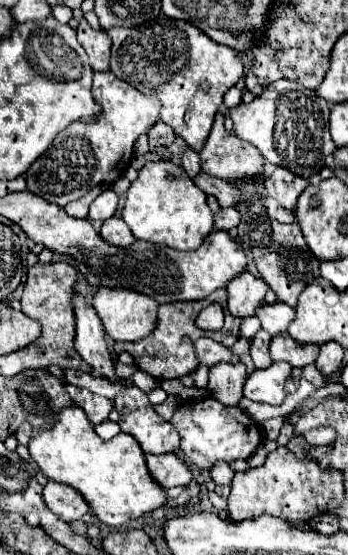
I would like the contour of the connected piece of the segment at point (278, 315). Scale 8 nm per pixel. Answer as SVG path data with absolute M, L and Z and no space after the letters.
M279 301L273 305L265 303L261 307L261 311L257 311L257 317L261 321L261 327L275 337L275 335L281 335L287 331L289 323L295 317L295 309L285 305L285 303L279 303Z

